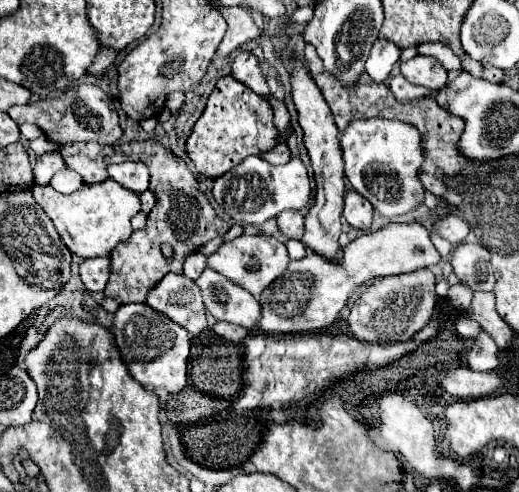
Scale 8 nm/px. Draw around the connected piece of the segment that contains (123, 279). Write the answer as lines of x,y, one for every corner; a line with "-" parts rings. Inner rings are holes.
139,140
113,146
99,146
95,142
63,144
59,148
59,154
63,156
67,168
83,176
85,184
97,184
107,180
109,178
107,166
115,162
133,160
143,162
149,168
151,174
149,190
155,194
155,206
147,214
147,224
145,228
133,232
129,240
117,244
115,250
111,252
111,278
103,294
115,298
119,304
145,302
151,288
159,284
159,280
163,280
167,272
183,274
183,262
191,252
197,252
207,240
227,234
231,228
229,222
217,216
207,196
199,190
199,182
187,168
187,164
181,158
173,156
173,152
157,140
-
163,242
169,242
175,248
173,260
165,260
165,256
161,254

